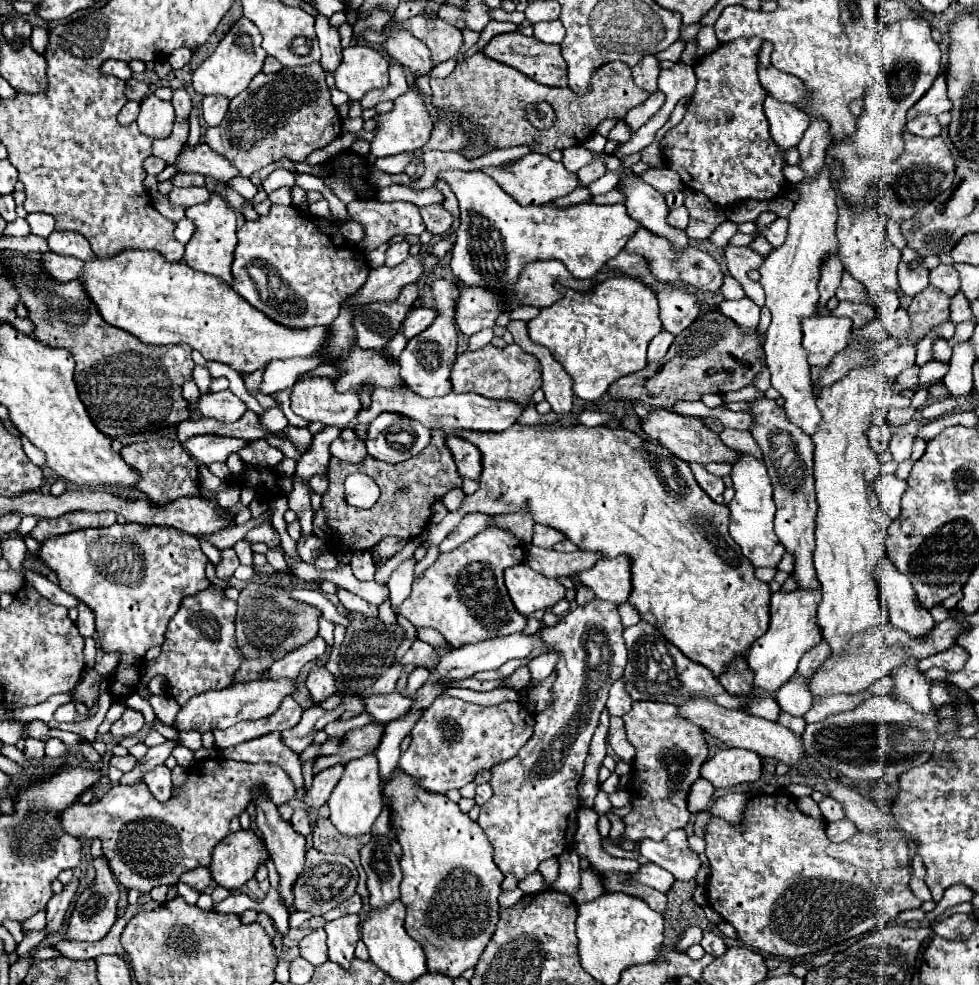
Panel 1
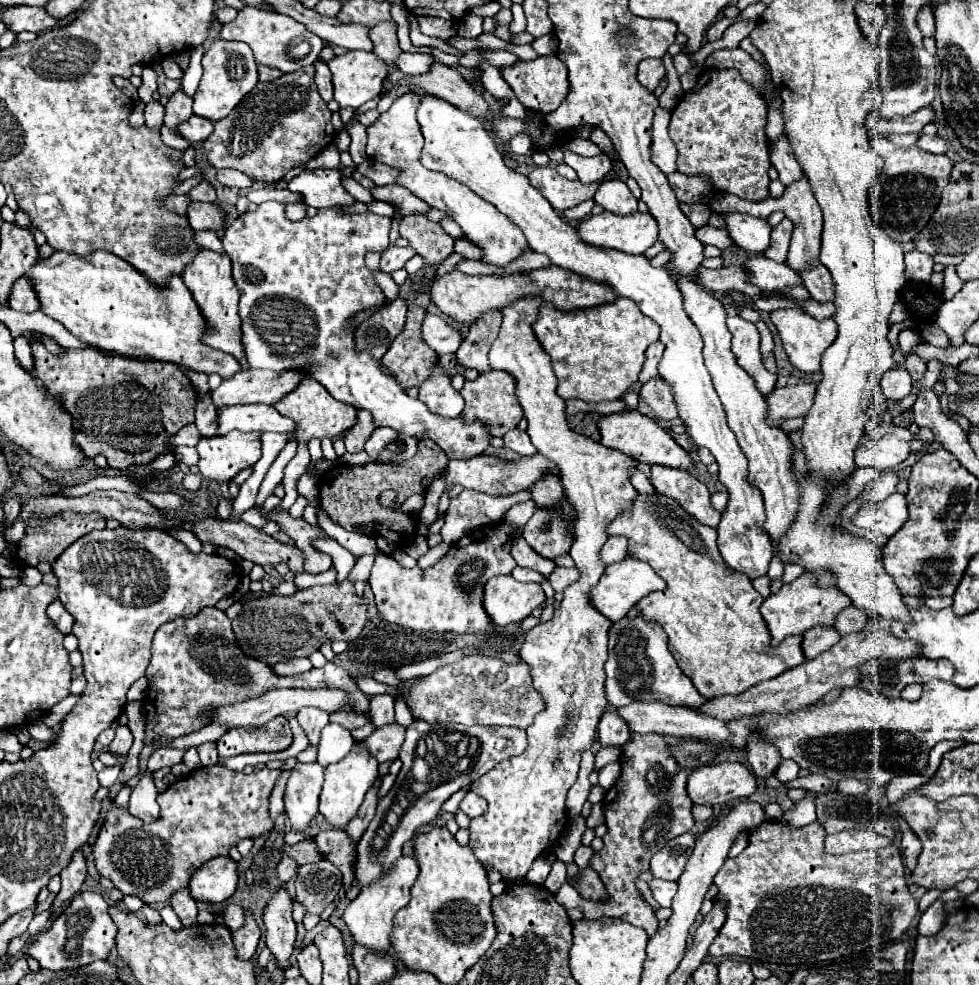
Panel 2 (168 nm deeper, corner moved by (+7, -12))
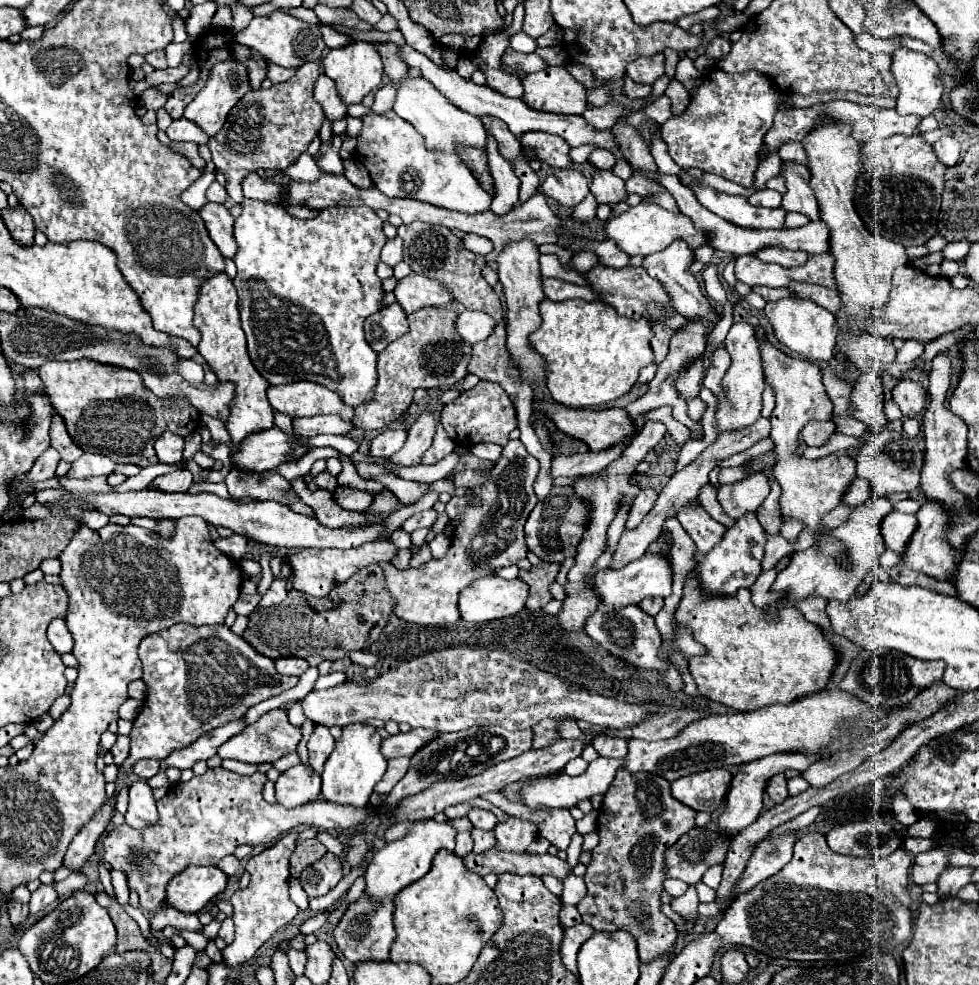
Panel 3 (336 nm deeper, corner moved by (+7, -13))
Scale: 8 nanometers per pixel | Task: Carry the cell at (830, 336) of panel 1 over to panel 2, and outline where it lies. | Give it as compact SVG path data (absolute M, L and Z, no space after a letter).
M775 309L771 311L771 321L779 331L783 341L783 349L789 355L789 361L805 373L815 373L821 369L821 353L835 341L837 337L837 323L833 319L817 321L801 309Z

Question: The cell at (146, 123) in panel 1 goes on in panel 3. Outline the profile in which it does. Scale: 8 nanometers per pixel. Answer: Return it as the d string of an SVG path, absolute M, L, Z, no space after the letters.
M149 88L149 90L145 90L145 92L139 96L139 100L145 104L147 110L159 110L159 108L165 106L167 96L161 94L157 88Z

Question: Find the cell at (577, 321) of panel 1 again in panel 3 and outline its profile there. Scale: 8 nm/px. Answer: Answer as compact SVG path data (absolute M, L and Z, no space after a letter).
M543 300L541 306L541 318L543 324L531 334L531 344L533 348L547 360L547 388L555 402L569 406L569 408L589 408L589 406L599 406L605 402L611 402L623 394L627 394L633 384L637 382L639 370L645 368L647 364L653 362L653 352L651 352L651 322L645 318L627 318L619 316L613 306L605 302L587 302L587 300L563 300L563 302L553 302L553 300Z

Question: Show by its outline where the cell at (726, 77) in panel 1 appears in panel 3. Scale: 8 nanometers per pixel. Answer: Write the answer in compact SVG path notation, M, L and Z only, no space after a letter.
M715 68L703 76L685 112L671 116L661 126L661 136L669 144L671 158L683 170L699 168L743 188L753 188L759 154L765 134L773 126L777 100L779 90L767 76L755 70L731 74Z

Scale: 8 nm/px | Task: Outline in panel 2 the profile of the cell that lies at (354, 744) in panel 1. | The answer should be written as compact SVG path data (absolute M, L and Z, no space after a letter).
M393 723L393 725L385 725L373 731L373 735L369 735L365 739L371 755L379 761L395 761L399 757L399 749L405 741L405 727Z

